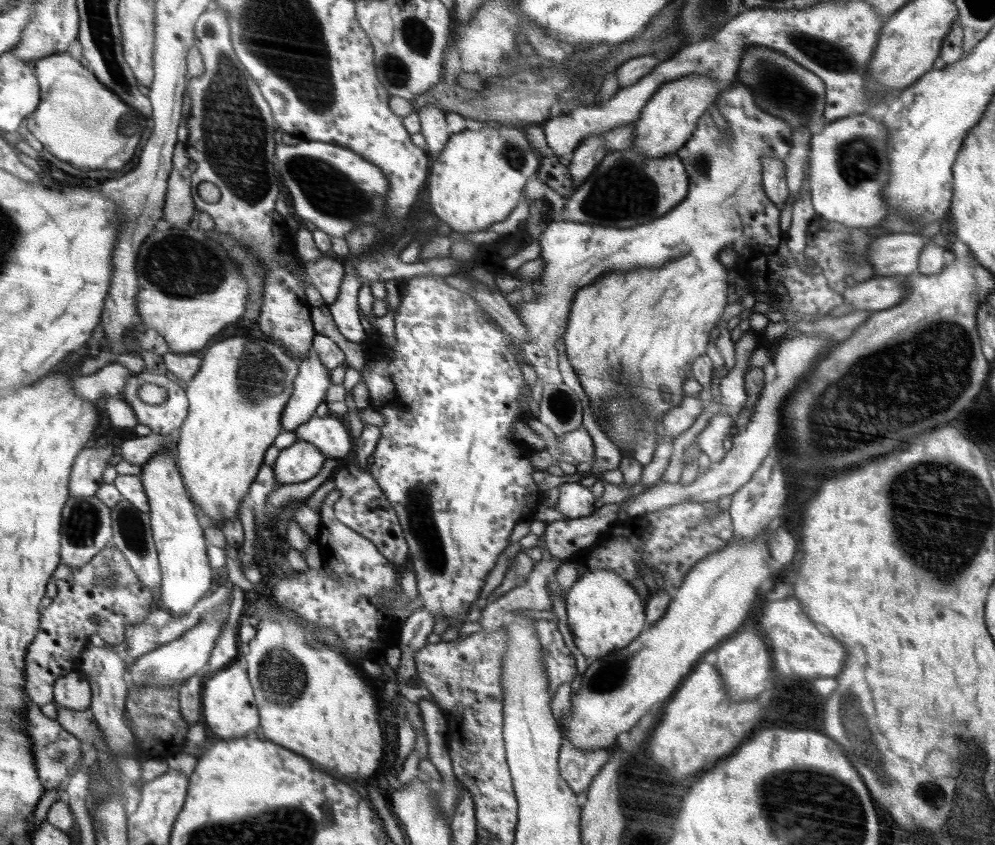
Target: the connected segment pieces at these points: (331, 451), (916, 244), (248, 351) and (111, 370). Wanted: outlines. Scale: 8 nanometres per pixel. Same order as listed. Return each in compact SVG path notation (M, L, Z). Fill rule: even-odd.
M327 414L319 418L312 416L306 423L295 429L297 440L312 442L314 446L321 448L326 460L338 459L346 456L352 448L350 434L342 426L340 420L336 420L336 414Z
M916 232L888 234L876 238L876 242L870 244L867 258L874 268L876 277L898 274L909 276L917 270L921 248L930 241L945 248L950 246L949 241L938 234L932 238L921 237Z
M254 332L246 336L234 336L210 346L201 360L200 370L188 382L185 394L189 408L187 417L177 431L176 464L189 496L204 514L212 518L216 528L220 529L222 523L238 518L240 503L257 478L262 458L274 444L274 438L280 434L280 416L284 416L285 407L293 396L296 374L301 366L300 360L296 362L288 358L286 353L279 344L262 339Z
M112 362L95 373L78 376L74 380L74 391L82 399L104 402L110 397L124 401L124 386L128 377L138 375L120 363Z

